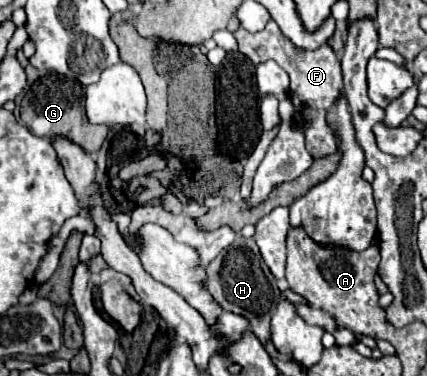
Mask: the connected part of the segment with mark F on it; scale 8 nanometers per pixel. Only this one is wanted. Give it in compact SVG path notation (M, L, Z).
M269 21L267 27L259 33L249 33L247 29L239 27L237 43L239 43L239 51L245 57L249 57L255 65L263 63L267 59L273 59L291 77L289 99L293 101L293 107L295 107L293 117L303 127L307 151L313 155L313 159L323 159L323 157L335 153L339 149L339 139L337 139L335 131L331 131L331 125L327 123L327 113L331 111L331 107L335 107L335 99L339 99L339 95L343 95L343 79L341 79L341 63L339 63L339 57L333 53L333 49L329 45L323 45L317 51L297 49L287 37L283 37L283 33L279 31L275 21Z

